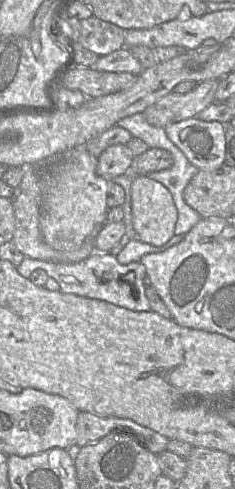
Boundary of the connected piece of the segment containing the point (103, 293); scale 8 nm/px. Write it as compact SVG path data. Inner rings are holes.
M94 252L88 258L76 263L58 263L25 257L16 268L25 278L29 278L36 269L44 270L57 281L63 293L104 300L132 311L151 309L143 285L146 276L144 266L140 262L120 264L111 253Z

